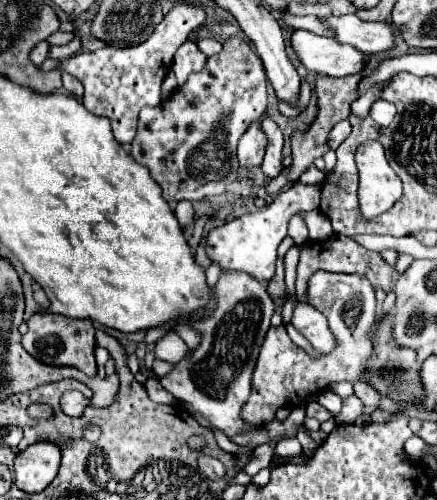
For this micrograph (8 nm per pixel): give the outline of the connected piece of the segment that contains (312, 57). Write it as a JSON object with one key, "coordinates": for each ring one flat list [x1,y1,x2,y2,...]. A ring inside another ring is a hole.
{"coordinates":[[307,29,291,33,291,47,297,59,315,73,345,77,363,69,363,53,351,45,341,45,331,37,315,35]]}

